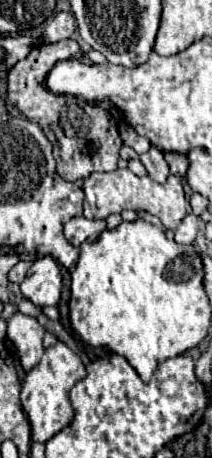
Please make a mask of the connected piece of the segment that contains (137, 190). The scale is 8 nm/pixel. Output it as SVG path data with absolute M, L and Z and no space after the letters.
M129 168L127 170L113 170L113 172L95 172L83 182L85 192L85 212L87 218L107 218L113 212L121 210L143 210L147 214L153 214L161 220L165 230L177 230L181 220L187 214L187 200L183 194L183 178L181 176L169 176L167 184L157 184L149 176L139 178Z

